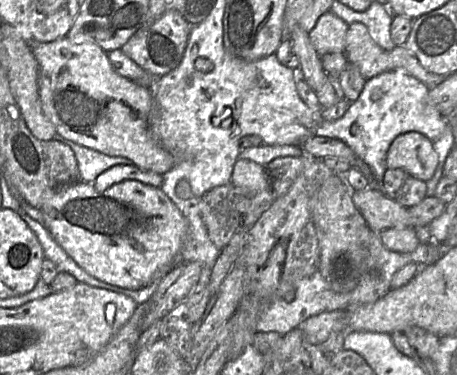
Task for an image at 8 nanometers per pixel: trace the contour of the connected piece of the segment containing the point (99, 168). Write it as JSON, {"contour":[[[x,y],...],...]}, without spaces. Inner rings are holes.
{"contour":[[[58,134],[54,136],[54,139],[71,148],[77,161],[80,180],[89,184],[93,184],[101,173],[112,166],[133,164],[128,158],[105,155],[90,148],[75,144]]]}

